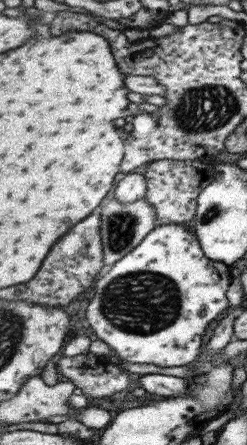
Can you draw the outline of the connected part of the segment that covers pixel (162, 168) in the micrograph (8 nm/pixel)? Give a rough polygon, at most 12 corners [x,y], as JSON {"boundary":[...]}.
{"boundary":[[151,161],[141,172],[158,226],[194,219],[212,162]]}

